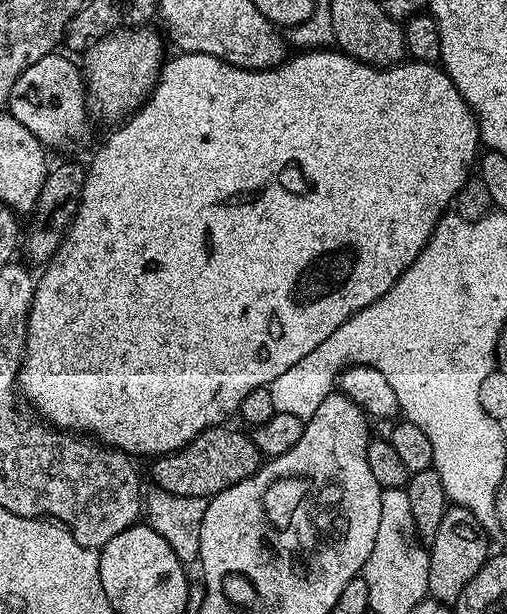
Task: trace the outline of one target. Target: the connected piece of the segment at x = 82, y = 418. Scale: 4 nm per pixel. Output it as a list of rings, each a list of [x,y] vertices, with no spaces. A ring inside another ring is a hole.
[[[302,49],[297,53],[291,54],[282,63],[276,67],[265,67],[263,71],[253,71],[244,69],[236,65],[228,65],[228,61],[220,61],[220,57],[208,57],[204,53],[178,53],[175,59],[167,58],[162,64],[160,78],[154,84],[153,91],[146,97],[146,102],[129,116],[121,124],[119,131],[114,131],[106,139],[106,144],[94,155],[94,160],[88,163],[86,167],[86,180],[84,189],[80,197],[80,205],[76,217],[70,223],[70,228],[66,231],[66,236],[62,239],[62,244],[58,246],[58,252],[50,258],[50,262],[41,268],[42,276],[37,276],[34,285],[34,300],[30,306],[30,315],[26,319],[26,350],[22,357],[22,367],[18,370],[18,390],[21,398],[45,422],[71,433],[85,433],[93,437],[99,443],[105,443],[108,447],[117,447],[119,451],[125,451],[131,457],[138,455],[150,455],[157,457],[167,455],[173,451],[180,451],[185,443],[191,443],[192,440],[202,431],[207,431],[209,427],[217,427],[225,424],[230,414],[237,412],[241,403],[252,389],[265,387],[280,373],[287,369],[292,369],[296,361],[303,357],[308,357],[316,345],[321,345],[326,338],[332,337],[348,317],[352,317],[360,309],[372,305],[392,285],[402,276],[405,271],[416,261],[416,257],[430,244],[432,233],[436,229],[438,222],[442,220],[443,215],[447,214],[446,207],[457,200],[460,189],[466,184],[467,179],[471,178],[472,172],[476,167],[476,160],[479,158],[480,136],[478,133],[478,117],[468,104],[465,97],[456,89],[456,85],[450,82],[448,73],[442,70],[441,66],[433,63],[419,63],[417,61],[403,61],[392,67],[370,67],[367,63],[361,63],[359,59],[354,59],[350,55],[337,49]],[[212,295],[254,295],[254,375],[248,371],[242,371],[240,357],[238,353],[230,347],[208,347],[208,349],[198,349],[196,347],[196,335],[214,335],[214,327],[224,327],[206,307],[204,301],[208,301]]]

